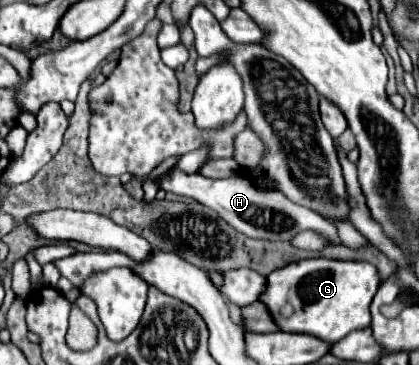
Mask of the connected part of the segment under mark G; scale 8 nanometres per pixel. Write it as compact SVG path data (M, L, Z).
M310 258L270 272L266 276L266 290L262 292L260 302L266 304L280 330L310 334L334 344L346 334L370 326L368 308L378 284L380 278L376 268L366 262Z

